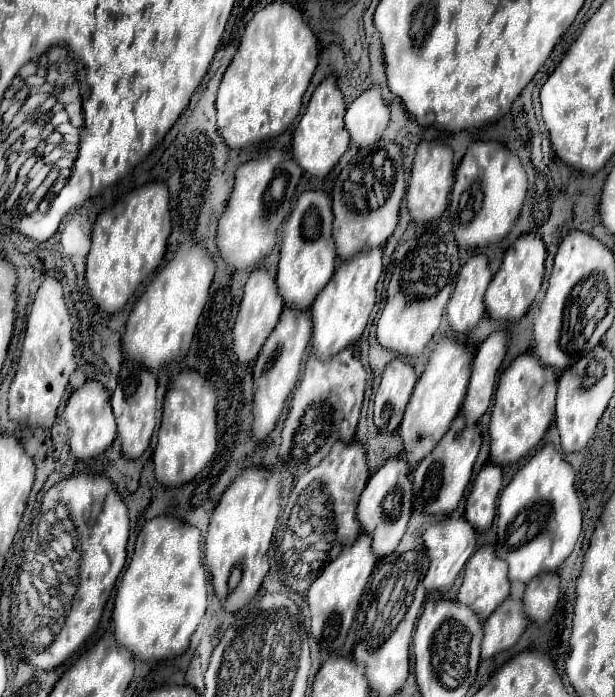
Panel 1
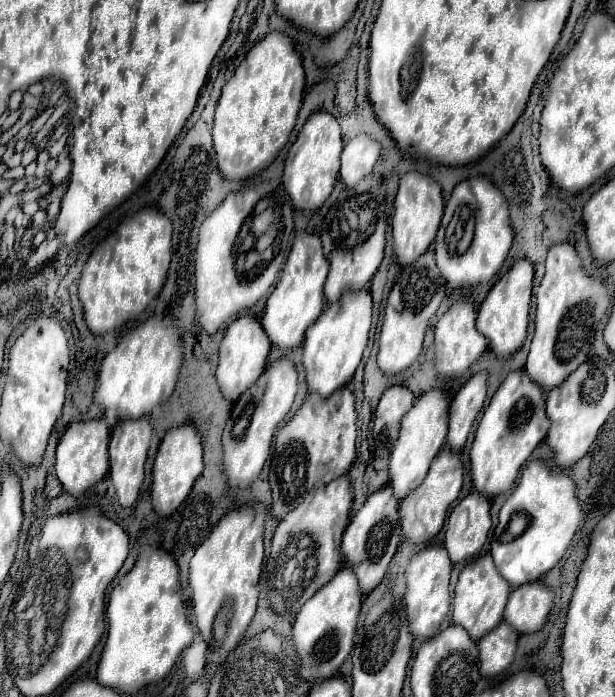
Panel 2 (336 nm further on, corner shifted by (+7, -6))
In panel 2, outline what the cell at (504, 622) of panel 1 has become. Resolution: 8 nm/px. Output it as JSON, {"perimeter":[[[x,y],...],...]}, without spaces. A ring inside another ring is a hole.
{"perimeter":[[[500,622],[490,634],[482,636],[478,642],[480,674],[496,676],[504,672],[514,660],[516,640],[518,640],[518,632],[508,622]]]}

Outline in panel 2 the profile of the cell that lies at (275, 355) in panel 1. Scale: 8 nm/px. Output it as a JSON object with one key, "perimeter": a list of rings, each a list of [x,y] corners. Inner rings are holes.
{"perimeter":[[[278,358],[276,362],[266,366],[262,378],[258,378],[258,382],[254,382],[254,386],[250,386],[250,390],[246,390],[242,398],[238,398],[238,402],[232,408],[230,420],[226,422],[224,434],[222,434],[224,472],[228,476],[230,486],[246,488],[258,478],[270,454],[272,436],[278,430],[278,426],[284,422],[286,414],[290,412],[296,390],[298,390],[298,372],[292,360]],[[242,418],[248,418],[248,426],[244,428],[244,432],[242,432]]]}

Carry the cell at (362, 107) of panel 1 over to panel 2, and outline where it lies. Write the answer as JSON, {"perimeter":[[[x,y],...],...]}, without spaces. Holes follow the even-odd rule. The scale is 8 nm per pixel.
{"perimeter":[[[358,134],[346,142],[342,150],[340,178],[346,186],[356,186],[366,174],[372,172],[380,156],[380,142],[372,140],[368,134]]]}

